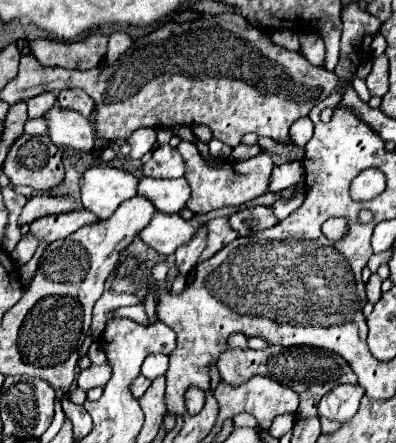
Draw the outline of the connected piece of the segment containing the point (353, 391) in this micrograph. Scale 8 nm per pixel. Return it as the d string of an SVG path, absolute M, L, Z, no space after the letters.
M338 385L330 393L326 393L318 403L318 417L348 421L356 415L364 389L360 385Z

